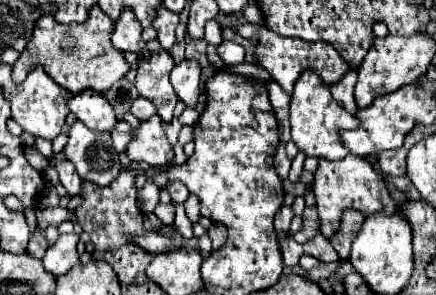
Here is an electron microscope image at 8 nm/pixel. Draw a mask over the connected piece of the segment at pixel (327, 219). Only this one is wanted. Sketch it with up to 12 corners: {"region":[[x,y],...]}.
{"region":[[363,157],[319,159],[319,231],[339,231],[345,209],[371,217],[397,205]]}

